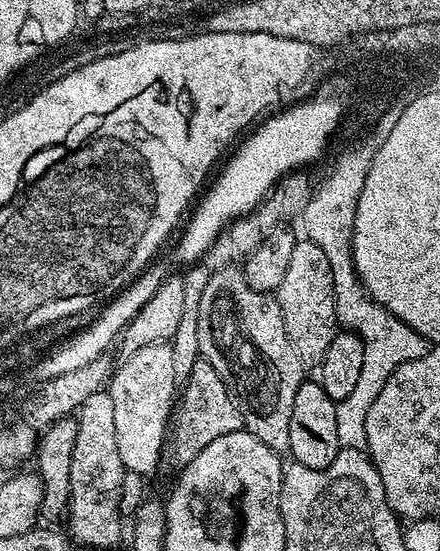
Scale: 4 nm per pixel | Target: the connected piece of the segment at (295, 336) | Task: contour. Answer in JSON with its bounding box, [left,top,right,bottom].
[275,238,339,368]

